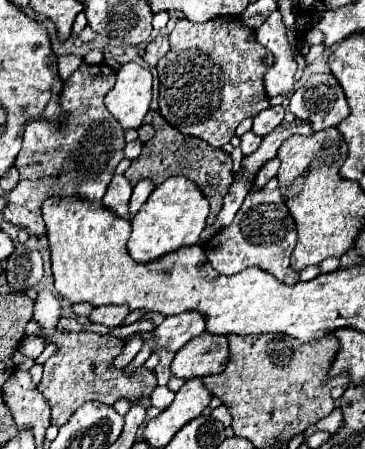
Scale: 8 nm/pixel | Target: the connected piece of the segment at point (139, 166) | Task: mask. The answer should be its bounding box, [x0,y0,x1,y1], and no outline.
[125,112,233,222]

